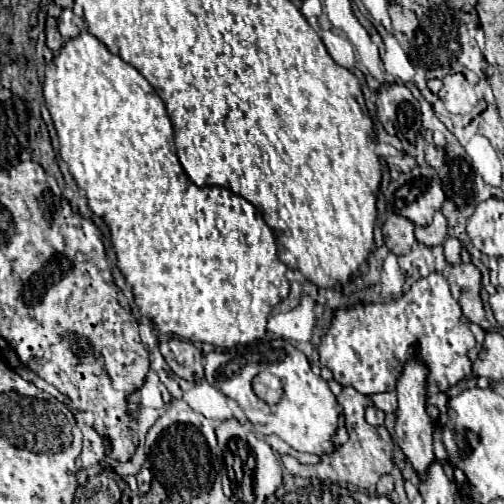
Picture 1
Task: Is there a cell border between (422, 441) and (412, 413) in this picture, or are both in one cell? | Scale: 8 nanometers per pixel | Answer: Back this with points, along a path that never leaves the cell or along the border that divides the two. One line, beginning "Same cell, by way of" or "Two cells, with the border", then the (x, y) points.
Same cell, by way of (424, 440)

